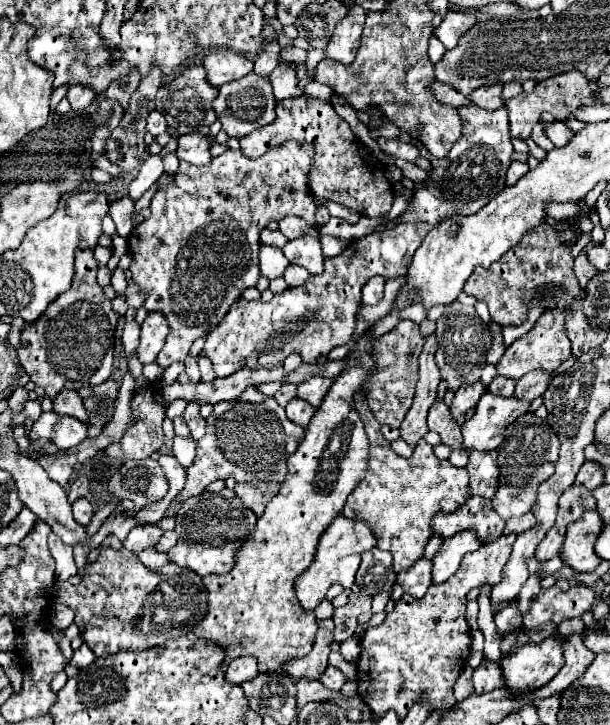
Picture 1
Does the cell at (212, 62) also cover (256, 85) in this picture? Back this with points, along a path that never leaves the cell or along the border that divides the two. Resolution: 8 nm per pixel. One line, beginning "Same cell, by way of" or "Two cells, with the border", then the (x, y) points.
Two cells, with the border (219, 89), (220, 86), (235, 82), (236, 80), (239, 80), (240, 78), (247, 76), (248, 74), (250, 74), (250, 72), (253, 71)

